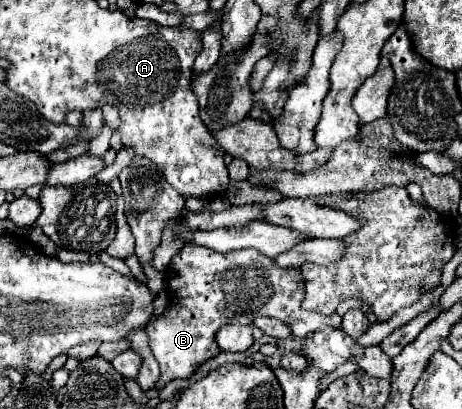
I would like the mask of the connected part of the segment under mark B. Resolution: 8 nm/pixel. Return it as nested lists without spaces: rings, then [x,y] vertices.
[[[184,244],[184,248],[172,256],[166,270],[170,304],[168,308],[148,324],[148,346],[160,364],[158,388],[176,378],[190,378],[194,370],[206,360],[214,358],[220,348],[214,344],[214,336],[224,324],[252,324],[260,316],[278,318],[292,328],[294,336],[308,336],[322,326],[340,328],[342,318],[338,314],[322,316],[306,312],[302,308],[304,278],[300,268],[280,268],[272,258],[258,250],[234,250],[220,254],[206,246]]]

